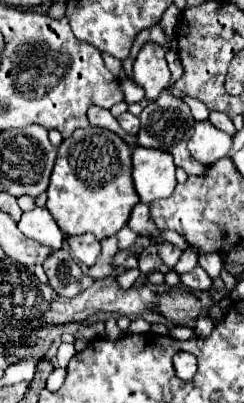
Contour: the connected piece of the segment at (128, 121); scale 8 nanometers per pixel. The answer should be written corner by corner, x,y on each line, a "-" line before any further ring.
124,112
124,114
118,118
118,122
120,122
120,126
122,126
128,134
136,136
136,130
138,130
138,126
140,126
140,122
138,122
136,116
132,116
130,112

